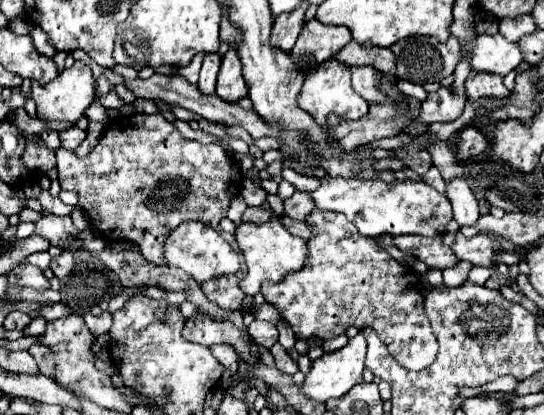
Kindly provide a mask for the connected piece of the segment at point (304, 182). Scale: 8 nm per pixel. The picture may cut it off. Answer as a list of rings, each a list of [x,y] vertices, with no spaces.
[[[283,169],[283,179],[289,181],[297,191],[315,191],[315,187],[319,187],[321,179],[317,177],[307,177],[307,175],[299,175],[293,169]]]

